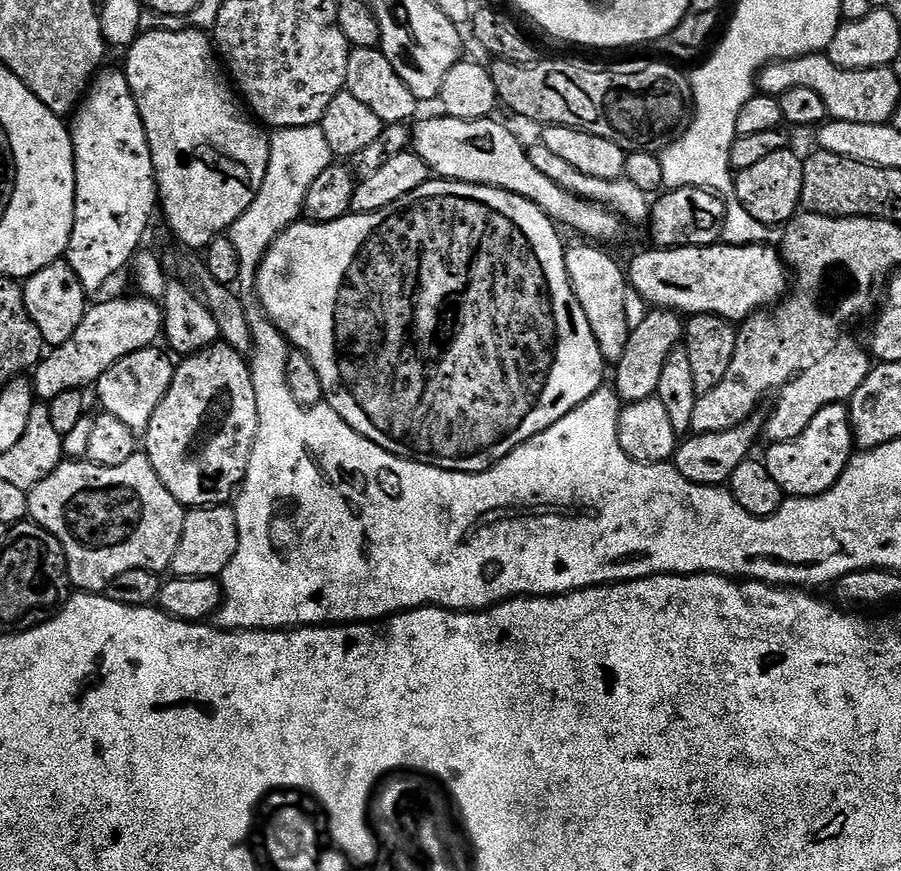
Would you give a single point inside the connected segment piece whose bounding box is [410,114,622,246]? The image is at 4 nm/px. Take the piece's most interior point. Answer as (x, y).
(483, 151)

